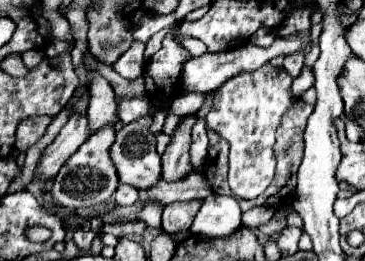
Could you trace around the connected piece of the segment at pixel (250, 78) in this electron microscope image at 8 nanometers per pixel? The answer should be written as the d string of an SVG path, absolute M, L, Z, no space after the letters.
M265 64L257 72L245 72L231 78L213 98L213 106L207 114L207 126L231 144L229 186L237 198L253 200L261 196L273 180L275 130L293 101L293 94L289 94L292 81L285 68Z

